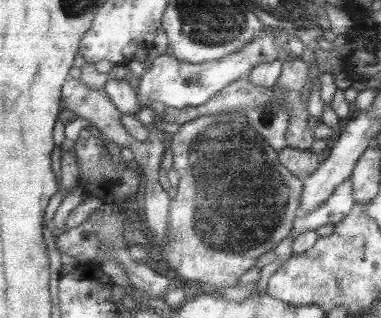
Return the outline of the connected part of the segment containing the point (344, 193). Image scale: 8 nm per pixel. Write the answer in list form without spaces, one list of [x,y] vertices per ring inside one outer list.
[[[348,179],[335,186],[329,198],[323,204],[319,204],[315,210],[310,210],[308,213],[301,214],[302,217],[295,218],[287,238],[293,240],[301,232],[315,231],[321,226],[337,224],[351,210],[353,204],[351,180]]]

